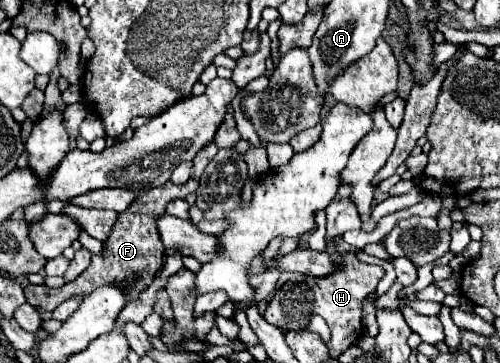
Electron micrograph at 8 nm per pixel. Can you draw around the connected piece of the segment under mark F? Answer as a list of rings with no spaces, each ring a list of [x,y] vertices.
[[[211,142],[209,148],[203,148],[195,158],[193,158],[193,172],[191,172],[191,178],[187,184],[181,184],[181,186],[175,186],[173,182],[167,182],[163,186],[157,186],[157,188],[149,188],[147,192],[141,192],[137,196],[137,200],[125,210],[119,214],[119,220],[117,224],[113,226],[111,230],[111,236],[109,240],[105,242],[105,252],[101,252],[101,256],[93,254],[91,258],[91,264],[89,268],[79,274],[73,282],[67,282],[65,286],[61,288],[49,288],[45,284],[41,286],[35,286],[35,284],[29,284],[25,288],[25,298],[29,304],[33,304],[35,308],[43,308],[43,310],[53,310],[57,308],[63,300],[67,300],[69,296],[73,294],[81,294],[81,296],[87,296],[87,292],[93,292],[93,288],[97,286],[103,286],[103,284],[113,284],[113,280],[121,280],[121,276],[129,276],[129,272],[141,272],[141,290],[147,288],[151,282],[153,282],[153,276],[155,272],[161,268],[163,260],[163,242],[159,238],[159,230],[157,230],[157,220],[161,216],[165,216],[165,206],[169,200],[175,200],[175,198],[185,198],[189,192],[195,192],[197,186],[199,186],[199,176],[205,172],[205,166],[215,158],[217,154],[217,146]]]

